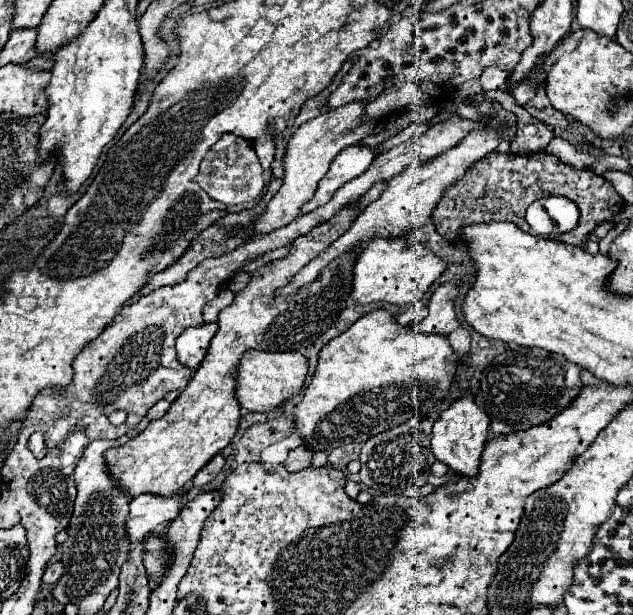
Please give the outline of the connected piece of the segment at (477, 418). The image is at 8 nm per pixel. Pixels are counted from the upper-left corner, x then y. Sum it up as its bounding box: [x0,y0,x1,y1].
[431,393,489,477]

